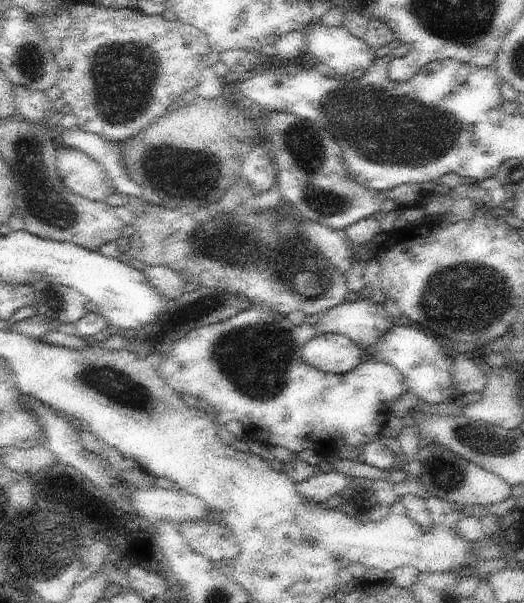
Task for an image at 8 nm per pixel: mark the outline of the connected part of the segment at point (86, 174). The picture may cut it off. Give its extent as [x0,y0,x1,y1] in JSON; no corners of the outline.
[56,144,116,201]

